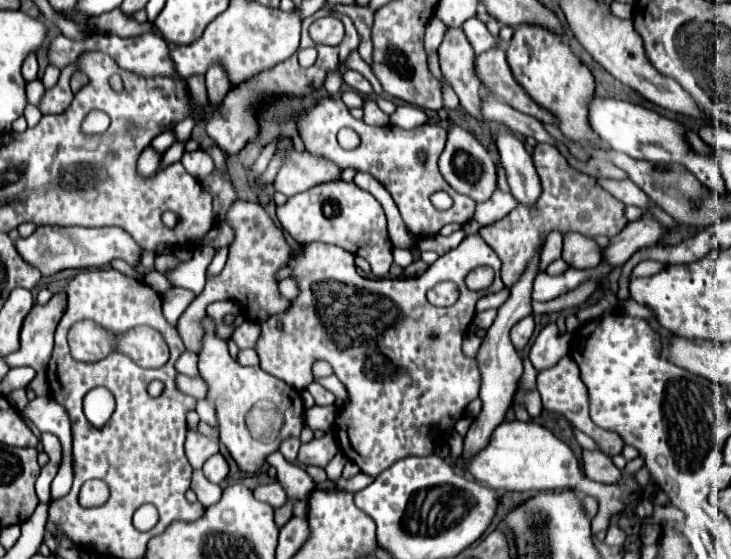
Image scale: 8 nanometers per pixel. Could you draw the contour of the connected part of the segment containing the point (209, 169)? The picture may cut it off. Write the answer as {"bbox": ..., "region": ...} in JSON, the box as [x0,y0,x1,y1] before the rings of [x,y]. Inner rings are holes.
{"bbox":[181,148,213,177],"region":[[[201,148],[192,152],[185,151],[181,163],[185,163],[185,169],[197,177],[209,177],[209,173],[213,173],[213,159]]]}

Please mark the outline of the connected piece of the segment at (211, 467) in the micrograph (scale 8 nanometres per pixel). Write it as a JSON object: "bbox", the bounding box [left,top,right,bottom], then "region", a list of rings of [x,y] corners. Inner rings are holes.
{"bbox":[203,453,229,483],"region":[[[215,453],[213,457],[209,457],[203,465],[203,473],[211,483],[221,483],[227,473],[229,473],[229,463],[225,461],[225,457],[221,453]]]}

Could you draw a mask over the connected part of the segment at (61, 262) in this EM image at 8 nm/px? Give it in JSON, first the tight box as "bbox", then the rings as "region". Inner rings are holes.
{"bbox":[15,225,143,277],"region":[[[41,225],[29,237],[19,237],[15,247],[23,261],[35,265],[41,275],[49,277],[63,269],[85,269],[85,267],[103,267],[115,259],[123,259],[131,267],[137,267],[141,261],[143,249],[125,233],[121,227],[57,227]]]}

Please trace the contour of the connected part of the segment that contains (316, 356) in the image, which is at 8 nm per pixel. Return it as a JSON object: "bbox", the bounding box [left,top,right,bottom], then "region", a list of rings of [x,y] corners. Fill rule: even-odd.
{"bbox":[255,235,503,477],"region":[[[467,235],[461,245],[457,249],[451,249],[449,253],[441,255],[433,265],[427,267],[425,273],[421,273],[419,277],[399,277],[399,279],[367,279],[367,277],[361,277],[357,273],[357,267],[355,267],[355,257],[353,253],[337,247],[337,245],[327,245],[327,243],[309,243],[309,245],[299,245],[295,251],[291,251],[291,257],[289,257],[289,267],[291,267],[291,277],[297,281],[297,287],[299,287],[299,295],[293,301],[293,305],[289,309],[285,309],[285,313],[279,313],[279,315],[273,315],[269,319],[265,319],[261,323],[261,337],[257,339],[257,345],[255,345],[255,351],[259,355],[259,361],[261,361],[261,369],[271,373],[273,377],[285,381],[287,385],[293,385],[295,389],[305,389],[309,383],[313,383],[313,363],[315,361],[327,361],[331,367],[333,367],[333,373],[339,377],[339,381],[347,387],[349,391],[349,403],[345,405],[345,411],[341,411],[341,415],[337,415],[335,419],[335,433],[337,433],[337,439],[339,439],[339,445],[341,445],[341,451],[361,467],[363,473],[371,475],[371,477],[377,477],[379,473],[383,473],[389,465],[393,465],[395,461],[399,459],[405,459],[405,457],[425,457],[425,455],[431,455],[433,453],[433,447],[435,447],[435,441],[439,441],[441,437],[441,431],[445,431],[447,427],[453,427],[453,423],[463,415],[465,407],[477,399],[479,395],[479,385],[481,385],[481,377],[479,377],[479,369],[477,369],[477,361],[475,359],[467,359],[461,351],[461,341],[463,341],[463,335],[465,331],[469,329],[471,321],[473,321],[473,315],[475,315],[475,303],[479,297],[483,297],[485,293],[495,293],[495,291],[501,291],[503,289],[503,283],[501,283],[501,277],[499,277],[499,269],[501,269],[501,261],[497,257],[497,253],[493,253],[493,249],[489,249],[489,245],[485,245],[485,241],[481,241],[481,235]],[[479,265],[491,265],[495,269],[495,281],[493,285],[487,289],[487,291],[467,291],[465,287],[465,277],[471,269],[479,267]],[[441,281],[455,281],[459,285],[459,291],[461,291],[461,297],[457,301],[457,305],[451,305],[451,307],[435,307],[427,301],[425,293],[435,287],[437,283]],[[277,321],[283,323],[283,329],[279,331],[277,329]]]}

